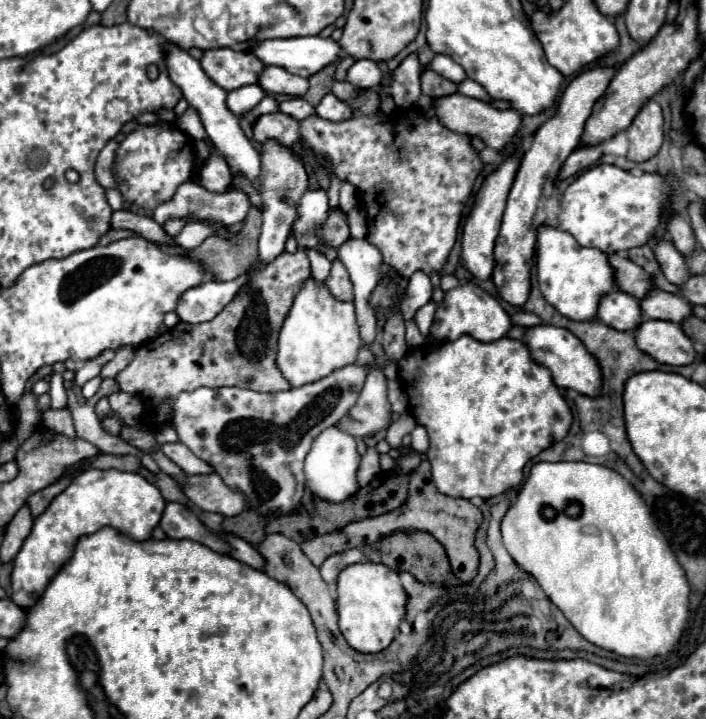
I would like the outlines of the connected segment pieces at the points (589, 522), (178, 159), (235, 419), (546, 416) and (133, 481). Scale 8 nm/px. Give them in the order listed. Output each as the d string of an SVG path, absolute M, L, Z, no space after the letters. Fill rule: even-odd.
M536 463L530 469L530 477L526 479L526 483L522 485L516 503L508 509L508 513L502 519L502 541L508 549L508 553L512 555L512 559L528 573L532 575L542 591L548 595L548 599L564 613L564 617L574 625L574 629L588 639L590 643L594 643L596 647L602 647L606 651L612 651L620 657L626 659L652 659L652 657L660 657L660 655L668 655L672 649L676 649L688 619L690 619L690 583L686 577L686 571L682 569L682 565L678 563L672 547L668 547L668 541L664 539L664 533L660 531L660 527L656 527L656 521L652 519L650 507L646 505L644 497L614 469L608 469L604 465L592 465L592 463Z
M140 125L120 143L116 157L116 173L120 177L118 189L124 199L132 203L136 213L152 213L156 205L170 199L176 187L188 181L194 173L194 143L174 125Z
M346 365L328 377L302 385L298 389L280 393L258 393L240 387L220 387L208 389L200 387L194 391L184 391L174 401L172 427L176 429L180 441L200 459L210 463L224 483L246 495L248 507L260 509L262 513L280 511L288 513L298 507L304 493L304 459L320 431L332 427L342 415L348 413L350 403L356 401L370 365Z
M462 335L456 341L446 341L446 343L440 343L440 345L422 345L418 349L412 349L402 361L398 361L398 369L400 369L400 385L406 391L408 399L410 399L410 411L416 417L416 421L426 427L428 437L430 437L430 449L426 451L426 455L428 455L428 461L432 465L434 483L436 483L438 491L448 495L448 497L458 497L458 499L482 497L482 499L490 499L490 497L496 497L496 495L500 495L500 493L504 493L508 489L514 489L516 485L522 483L524 465L532 457L536 457L540 451L544 451L544 449L552 447L554 443L562 441L566 437L570 425L572 425L572 411L570 411L568 403L564 401L564 397L558 393L548 367L544 367L544 365L540 365L540 363L536 363L532 359L530 349L526 347L524 341L504 337L504 339L498 339L498 341L492 341L492 343L482 343L482 341L472 339L470 335Z
M88 469L74 477L72 483L34 521L32 533L26 537L20 553L16 555L12 569L12 601L22 609L32 609L54 575L70 561L78 539L84 535L112 527L134 541L150 539L154 527L160 523L164 507L166 501L158 487L150 485L138 473Z

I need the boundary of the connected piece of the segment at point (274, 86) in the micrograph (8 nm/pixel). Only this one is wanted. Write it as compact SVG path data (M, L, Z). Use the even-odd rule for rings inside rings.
M266 67L258 79L258 85L266 93L302 97L308 91L308 79L288 73L282 67Z

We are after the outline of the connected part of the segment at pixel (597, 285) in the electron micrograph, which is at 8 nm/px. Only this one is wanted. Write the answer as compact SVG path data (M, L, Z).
M542 225L538 229L536 271L538 285L546 301L552 303L564 317L576 321L596 321L600 299L618 289L616 275L606 253L594 247L580 247L572 235L550 225Z

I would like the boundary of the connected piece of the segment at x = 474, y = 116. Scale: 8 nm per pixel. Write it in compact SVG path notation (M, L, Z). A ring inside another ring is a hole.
M454 93L454 95L448 95L448 97L442 97L442 99L436 99L434 101L436 105L436 115L440 117L440 121L456 131L456 133L468 133L468 135L480 135L486 143L486 147L502 153L510 141L514 139L514 135L520 131L522 127L522 117L518 111L514 109L494 109L492 105L484 103L484 101L478 101L478 99L470 99L470 97L464 97L460 93Z

